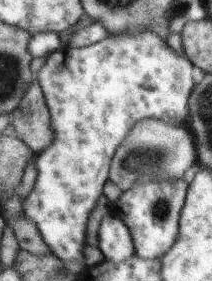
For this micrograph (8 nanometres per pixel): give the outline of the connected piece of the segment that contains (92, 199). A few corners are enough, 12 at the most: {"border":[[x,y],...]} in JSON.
{"border":[[148,29],[46,58],[55,141],[23,214],[85,264],[144,118],[189,120],[194,64]]}

